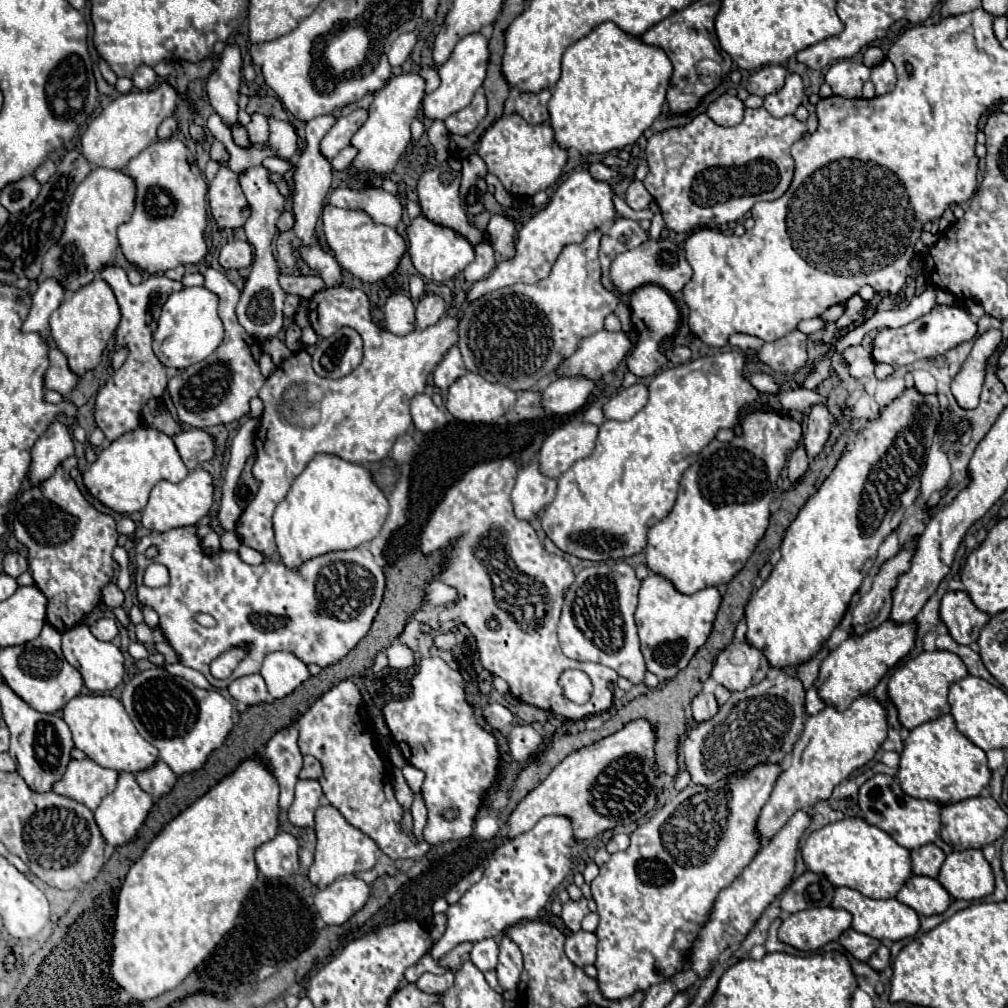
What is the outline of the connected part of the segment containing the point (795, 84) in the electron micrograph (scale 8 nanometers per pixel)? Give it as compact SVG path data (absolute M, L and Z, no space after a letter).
M790 74L786 78L786 84L780 92L766 96L764 98L764 108L774 116L774 118L782 118L788 114L794 114L796 108L802 104L804 98L804 86L802 86L802 78L798 74Z

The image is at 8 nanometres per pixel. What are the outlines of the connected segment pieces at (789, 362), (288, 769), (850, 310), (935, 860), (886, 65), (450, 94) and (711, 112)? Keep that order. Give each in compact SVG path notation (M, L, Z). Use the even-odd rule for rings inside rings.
M792 330L784 338L764 344L760 348L758 360L774 368L776 372L794 374L806 364L806 344L808 344L808 336L798 330Z
M288 726L276 732L266 744L264 756L270 760L280 786L280 810L288 810L294 800L294 786L304 764L304 756L298 750L298 730Z
M854 296L854 300L850 300L850 302L846 304L846 314L836 322L836 326L838 326L838 328L842 328L842 326L850 324L852 320L856 320L856 318L860 316L860 308L862 308L860 304L864 304L864 302L862 302L858 296Z
M926 844L918 850L912 850L910 856L912 856L912 872L918 876L930 876L930 878L938 876L940 866L946 858L944 852L932 844Z
M884 58L880 64L876 64L872 68L872 84L876 86L876 96L882 96L890 90L894 90L894 84L896 84L896 70L894 70L894 64Z
M480 32L476 34L468 34L466 38L462 38L452 56L448 58L448 62L444 62L440 68L438 68L438 74L440 74L440 86L424 96L424 102L422 102L422 110L428 118L436 120L446 120L450 114L456 114L458 110L466 108L474 96L474 92L482 86L484 78L486 78L486 68L488 68L488 60L490 60L490 50L488 50L488 38L482 36Z
M722 94L718 96L708 108L706 116L712 118L718 126L736 126L742 122L744 116L744 104L736 96Z

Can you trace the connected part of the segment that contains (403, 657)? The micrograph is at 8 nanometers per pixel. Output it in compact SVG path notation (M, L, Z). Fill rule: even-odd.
M394 640L388 648L386 648L386 656L390 660L390 666L396 668L396 670L404 670L404 668L410 668L414 666L416 658L414 658L414 652L412 648L408 648L406 644Z

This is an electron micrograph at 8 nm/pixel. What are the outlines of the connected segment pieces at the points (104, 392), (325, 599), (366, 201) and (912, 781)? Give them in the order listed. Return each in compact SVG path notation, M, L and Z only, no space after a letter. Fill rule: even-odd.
M106 264L100 270L100 278L106 280L110 284L110 288L114 290L118 304L120 304L120 312L122 312L122 320L116 330L114 350L128 348L126 362L122 364L120 370L114 372L114 376L108 378L104 388L98 392L96 404L94 404L96 426L106 434L106 440L114 442L122 434L138 430L142 408L152 398L162 398L166 392L168 370L166 370L166 366L162 366L162 362L152 352L152 334L154 334L154 326L158 326L158 314L162 312L166 298L172 292L182 290L182 284L176 280L170 280L162 274L154 274L140 284L130 284L126 270L116 264Z
M186 526L186 528L174 528L170 532L152 532L136 544L136 592L140 606L150 606L160 616L160 630L168 644L174 648L174 652L180 658L180 664L190 666L206 676L206 680L214 688L222 688L222 680L212 678L210 674L210 662L218 658L220 654L228 652L230 648L246 648L246 658L238 664L238 668L232 672L230 678L224 680L224 684L234 682L234 678L242 678L246 674L260 672L262 660L266 654L276 650L286 650L294 654L298 660L306 664L316 664L320 668L326 668L330 664L336 664L342 660L370 630L370 624L378 612L378 606L382 602L384 592L384 572L374 562L370 550L366 546L358 546L354 550L338 550L328 552L316 558L306 560L298 568L288 568L282 560L266 558L258 566L246 564L236 550L218 550L214 554L208 554L202 540L198 538L198 526ZM150 546L158 548L158 556L146 558L146 550ZM150 564L164 564L170 570L170 582L162 588L146 588L142 584L142 574ZM196 612L206 612L216 618L214 628L204 628L194 620Z
M347 187L333 189L328 204L340 208L360 208L372 216L374 222L396 228L402 222L402 204L396 196L380 188L368 188L364 192L354 192Z
M946 714L938 720L920 724L910 732L900 754L900 768L896 778L900 782L900 788L908 796L946 806L980 796L990 782L990 770L984 750L980 750L966 736L962 736L956 730L954 718Z

